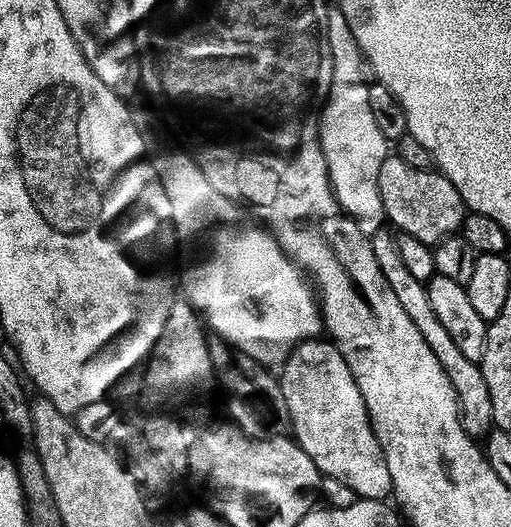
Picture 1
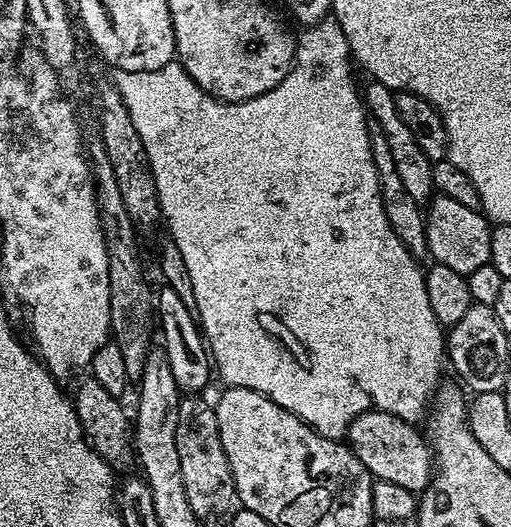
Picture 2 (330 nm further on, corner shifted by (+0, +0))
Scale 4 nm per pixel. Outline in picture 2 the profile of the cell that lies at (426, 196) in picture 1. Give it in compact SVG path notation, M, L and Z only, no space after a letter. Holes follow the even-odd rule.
M439 194L431 197L426 208L426 242L428 256L435 263L450 266L450 270L458 270L458 274L468 277L478 270L478 266L486 266L490 262L491 237L490 221L483 211L462 206L462 202L454 202L454 198Z

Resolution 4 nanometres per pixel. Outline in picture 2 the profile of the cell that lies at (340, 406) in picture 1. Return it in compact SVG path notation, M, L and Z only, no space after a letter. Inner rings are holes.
M363 412L350 422L346 433L346 443L352 449L362 466L377 480L395 482L406 486L406 490L417 494L424 491L432 480L434 457L431 447L415 423L403 420L389 412Z

